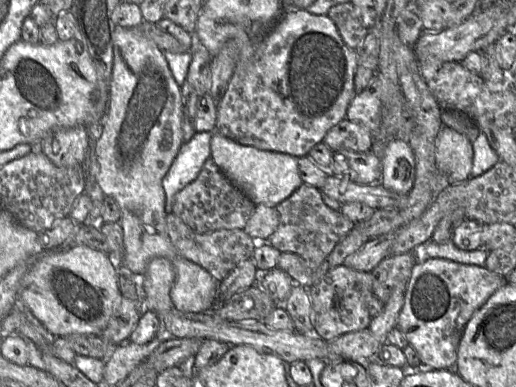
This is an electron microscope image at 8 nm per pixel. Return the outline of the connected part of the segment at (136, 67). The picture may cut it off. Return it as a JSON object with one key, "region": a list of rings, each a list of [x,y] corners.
{"region":[[[116,25],[113,35],[113,68],[110,81],[110,98],[102,120],[102,134],[96,142],[99,172],[97,185],[105,196],[112,197],[121,210],[125,253],[121,270],[143,276],[149,261],[164,257],[174,266],[176,277],[170,291],[174,307],[182,312],[211,310],[218,299],[219,282],[200,265],[181,256],[169,238],[165,211],[166,196],[162,181],[177,157],[183,141],[181,87],[175,81],[164,51],[147,38],[138,27],[123,28]]]}

